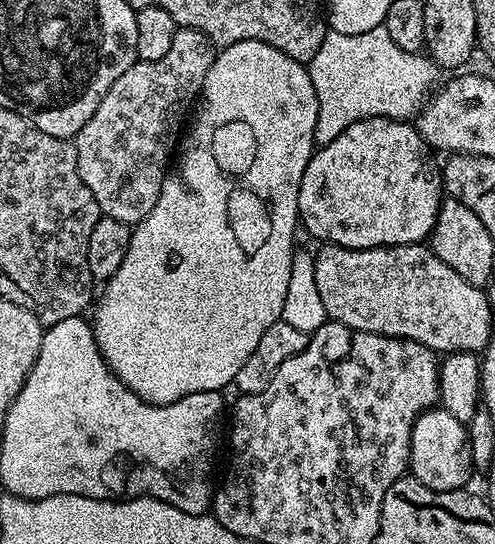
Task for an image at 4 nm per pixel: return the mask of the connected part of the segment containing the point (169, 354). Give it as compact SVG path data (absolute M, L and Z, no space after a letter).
M256 40L228 44L216 55L213 66L209 66L209 74L203 83L201 99L194 113L195 121L192 124L190 121L189 131L182 137L177 159L163 177L157 206L149 210L149 214L140 224L131 228L131 241L125 258L121 258L117 274L113 274L110 280L102 285L103 297L100 300L98 297L93 308L93 313L95 312L93 327L99 353L107 359L107 366L113 375L145 402L172 404L189 394L226 389L226 384L230 385L234 381L237 370L245 366L245 358L249 358L249 354L257 350L261 334L265 334L269 326L273 326L281 319L285 306L285 290L289 290L289 270L293 254L297 251L295 227L298 229L301 224L299 187L305 174L305 166L309 166L311 155L317 150L315 131L318 113L317 90L313 90L308 65L299 64L293 58L289 58L289 54L285 54L280 48Z

